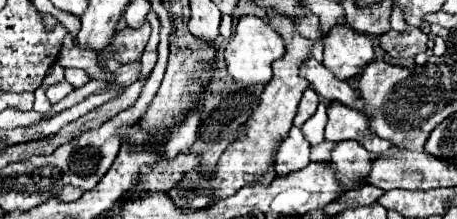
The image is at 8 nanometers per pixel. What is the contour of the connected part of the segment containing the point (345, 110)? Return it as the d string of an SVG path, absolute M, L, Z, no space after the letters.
M329 103L327 105L327 127L325 127L325 139L339 143L353 139L359 145L363 145L369 153L385 153L393 147L391 141L379 139L369 127L367 117L359 113L357 109L351 109L343 103Z

